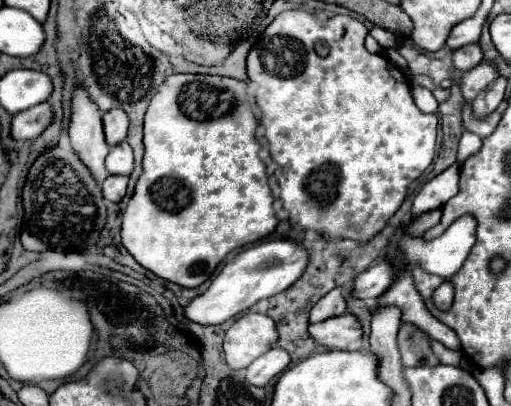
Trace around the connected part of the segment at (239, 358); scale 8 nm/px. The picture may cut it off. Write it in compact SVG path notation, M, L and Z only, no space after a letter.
M247 312L235 320L223 340L227 366L233 370L247 368L255 358L277 344L277 326L267 314Z

